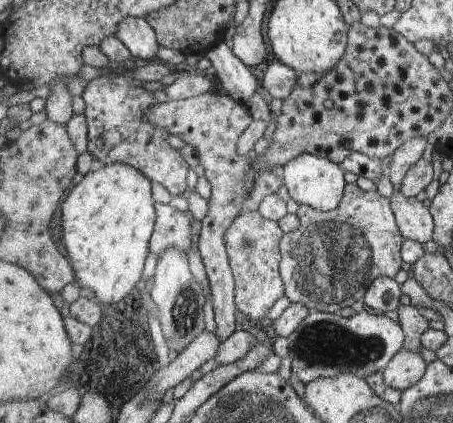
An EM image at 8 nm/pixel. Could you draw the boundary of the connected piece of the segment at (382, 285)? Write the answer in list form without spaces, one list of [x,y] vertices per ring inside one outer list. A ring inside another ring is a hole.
[[[380,276],[373,281],[370,289],[367,289],[364,303],[382,312],[397,310],[401,306],[400,297],[403,295],[400,292],[400,285],[394,278]]]

